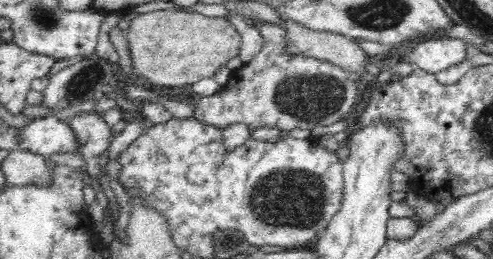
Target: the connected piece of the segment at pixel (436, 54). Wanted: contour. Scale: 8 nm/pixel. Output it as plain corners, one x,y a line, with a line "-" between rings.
435,37
408,48
406,59
416,68
435,74
466,60
465,44
461,39

